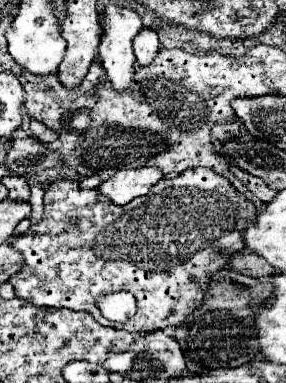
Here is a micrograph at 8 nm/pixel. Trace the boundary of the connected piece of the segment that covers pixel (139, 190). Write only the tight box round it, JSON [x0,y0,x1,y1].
[98,167,164,205]

